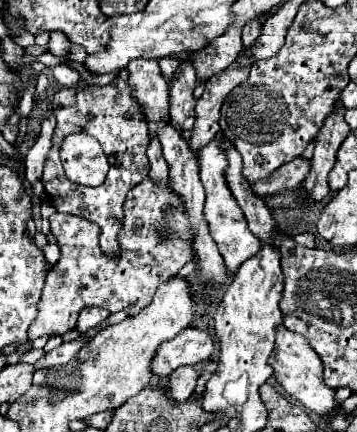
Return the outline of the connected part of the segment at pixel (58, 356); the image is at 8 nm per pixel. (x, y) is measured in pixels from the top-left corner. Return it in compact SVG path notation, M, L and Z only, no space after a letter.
M79 338L79 340L75 340L75 342L63 342L59 348L47 352L45 356L41 356L41 358L35 362L35 370L53 368L53 366L59 366L59 364L67 364L67 362L81 350L81 346L83 346L85 342L87 342L87 338Z

